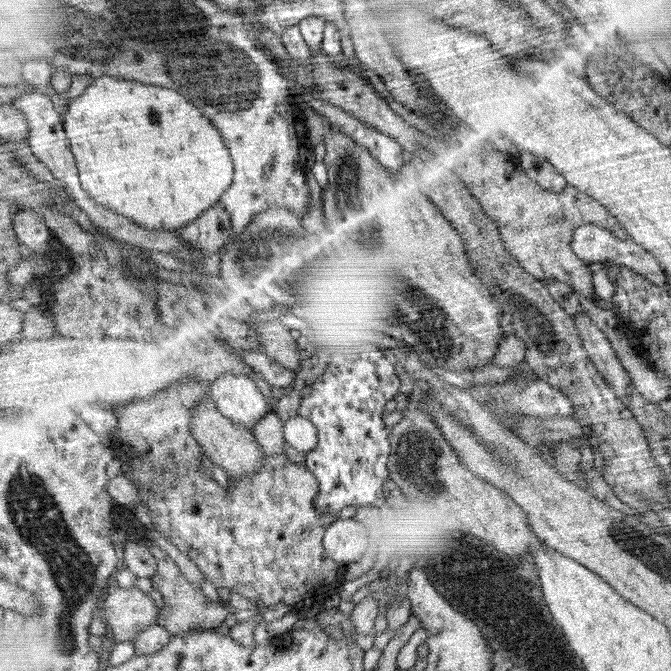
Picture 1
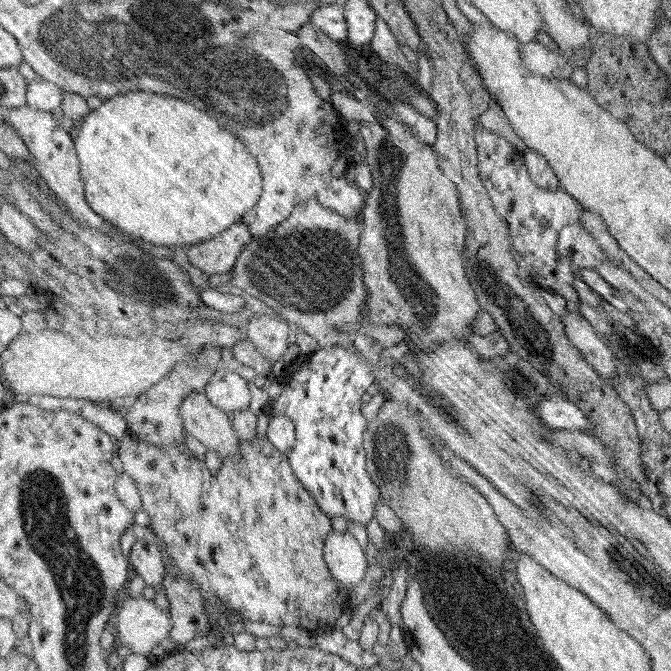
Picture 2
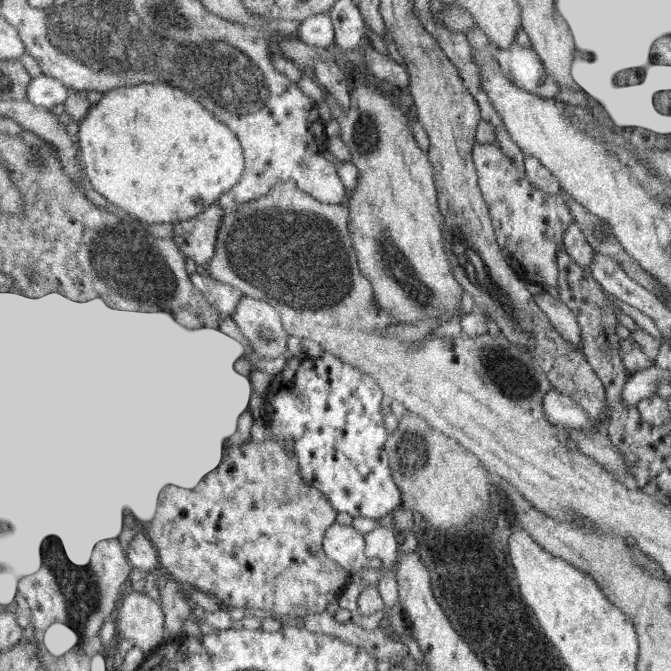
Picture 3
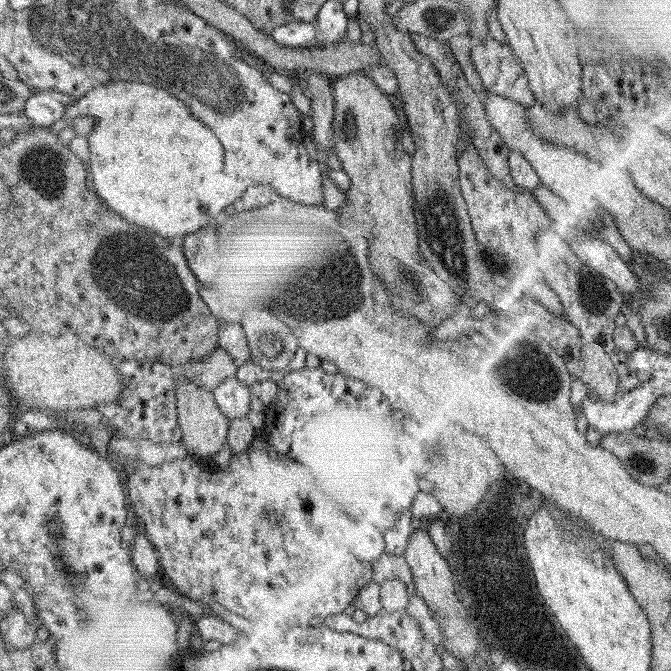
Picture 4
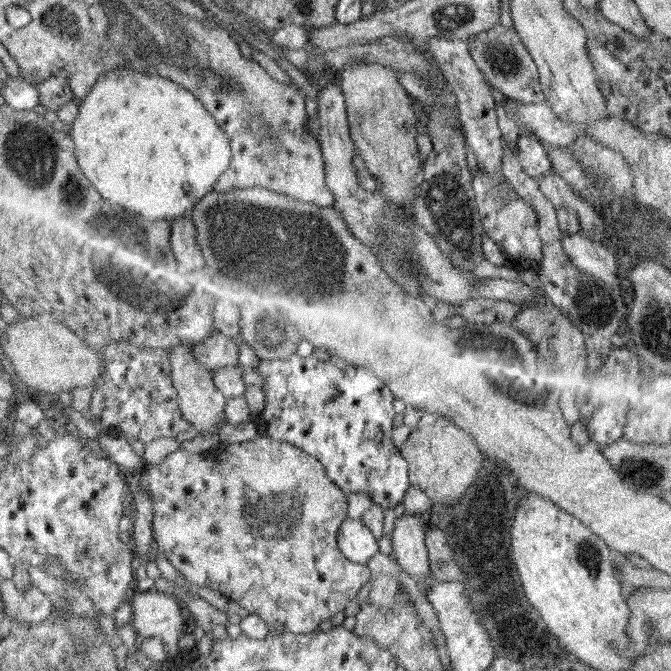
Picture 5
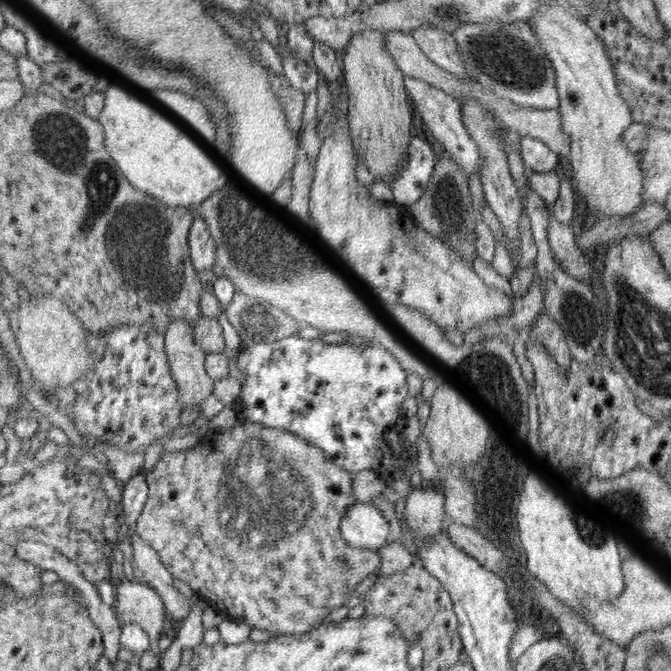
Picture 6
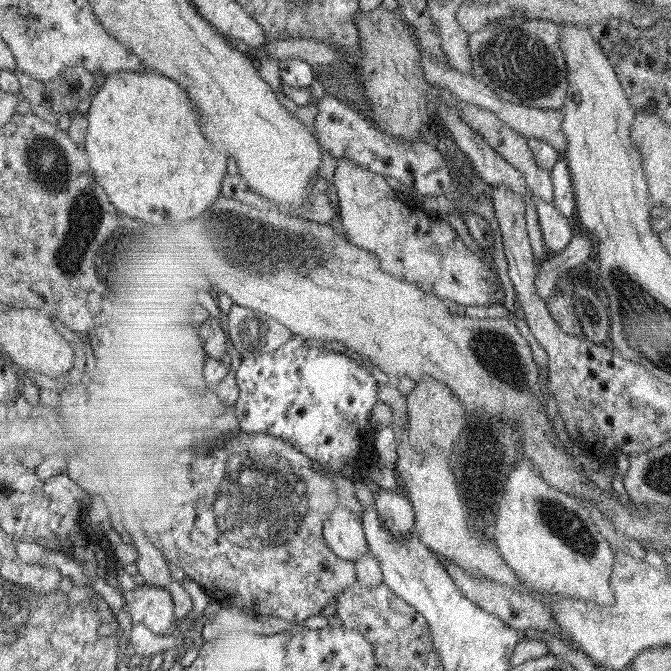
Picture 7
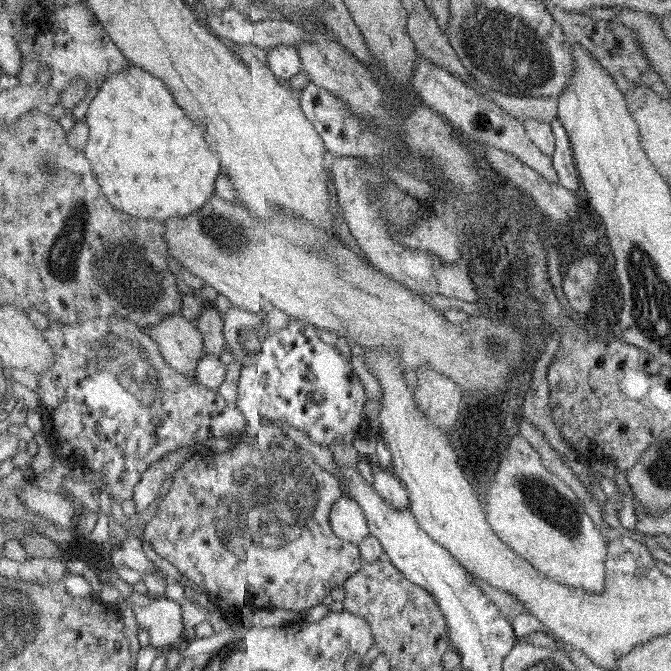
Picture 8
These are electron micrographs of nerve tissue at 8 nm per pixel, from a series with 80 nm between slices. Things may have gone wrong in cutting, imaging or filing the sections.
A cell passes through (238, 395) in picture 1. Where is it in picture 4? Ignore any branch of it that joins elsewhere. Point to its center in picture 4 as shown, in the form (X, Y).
(234, 398)

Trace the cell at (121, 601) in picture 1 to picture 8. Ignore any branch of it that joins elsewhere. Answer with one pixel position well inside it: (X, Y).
(164, 619)

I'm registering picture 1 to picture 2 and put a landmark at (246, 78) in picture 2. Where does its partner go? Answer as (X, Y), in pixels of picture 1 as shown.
(226, 70)

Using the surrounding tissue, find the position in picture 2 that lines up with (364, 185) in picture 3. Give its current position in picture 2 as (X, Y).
(387, 194)

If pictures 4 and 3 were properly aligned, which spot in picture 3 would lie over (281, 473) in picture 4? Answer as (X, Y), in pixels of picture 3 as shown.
(274, 460)

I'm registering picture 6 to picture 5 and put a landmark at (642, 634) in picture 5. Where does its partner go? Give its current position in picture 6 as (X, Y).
(642, 605)

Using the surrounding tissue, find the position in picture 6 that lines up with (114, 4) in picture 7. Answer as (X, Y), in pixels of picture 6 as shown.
(96, 25)

